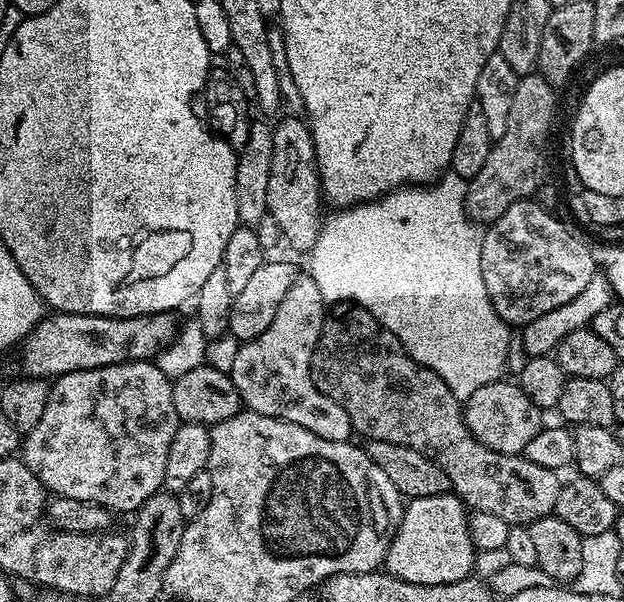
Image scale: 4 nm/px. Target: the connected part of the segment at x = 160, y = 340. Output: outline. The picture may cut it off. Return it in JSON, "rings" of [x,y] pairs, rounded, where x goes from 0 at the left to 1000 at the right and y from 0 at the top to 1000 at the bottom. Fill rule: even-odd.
{"rings":[[[85,518],[53,540],[46,556],[34,566],[32,616],[43,625],[90,628],[104,618],[157,611],[173,605],[196,605],[199,598],[239,598],[284,563],[287,532],[280,527],[277,518],[250,518],[240,525],[141,525],[119,518]]]}

